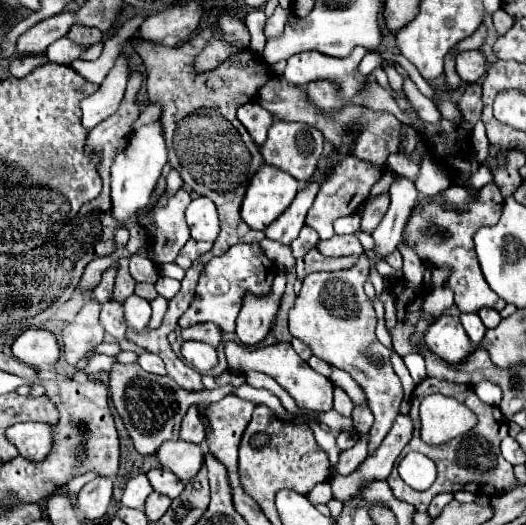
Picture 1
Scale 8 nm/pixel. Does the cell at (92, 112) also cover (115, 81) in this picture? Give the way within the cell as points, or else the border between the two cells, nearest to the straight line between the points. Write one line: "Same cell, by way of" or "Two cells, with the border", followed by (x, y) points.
Same cell, by way of (106, 98)

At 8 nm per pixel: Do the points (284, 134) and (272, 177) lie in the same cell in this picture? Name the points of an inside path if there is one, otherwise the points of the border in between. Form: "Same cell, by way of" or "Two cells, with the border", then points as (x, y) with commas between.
Two cells, with the border (264, 164), (282, 169), (285, 173), (295, 177), (301, 185)

